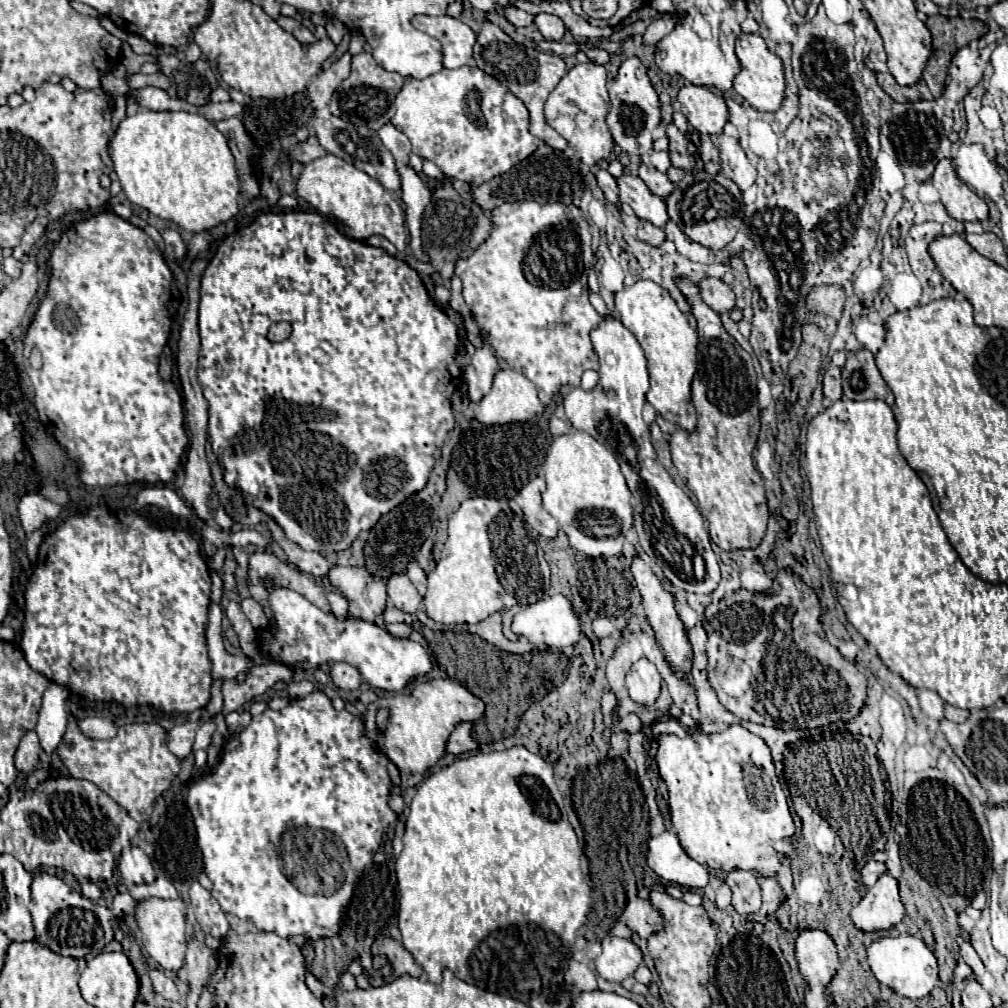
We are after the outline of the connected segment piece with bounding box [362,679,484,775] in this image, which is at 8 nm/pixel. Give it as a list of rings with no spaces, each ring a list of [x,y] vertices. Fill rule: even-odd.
[[[428,679],[414,685],[410,695],[392,695],[380,697],[378,701],[370,703],[362,713],[364,733],[374,745],[380,745],[382,753],[400,769],[404,775],[424,775],[430,767],[436,765],[438,759],[446,753],[446,743],[454,727],[462,721],[478,721],[484,715],[484,703],[474,697],[464,685],[452,679]],[[384,707],[390,711],[388,729],[384,735],[376,731],[376,711]]]

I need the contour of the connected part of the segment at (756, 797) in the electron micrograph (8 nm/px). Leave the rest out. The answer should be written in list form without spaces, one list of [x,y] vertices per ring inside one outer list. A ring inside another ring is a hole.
[[[730,725],[726,731],[720,733],[696,731],[686,735],[684,739],[676,735],[662,735],[662,741],[658,741],[656,763],[660,777],[664,779],[670,793],[672,827],[680,839],[680,845],[684,845],[688,857],[692,857],[700,865],[708,865],[710,869],[720,869],[724,873],[730,873],[734,869],[744,869],[744,871],[756,871],[762,877],[778,875],[780,859],[778,851],[774,849],[774,843],[776,839],[792,837],[796,825],[788,807],[788,799],[776,777],[770,749],[760,737],[756,737],[742,725]],[[748,761],[752,763],[748,765],[750,785],[746,787],[742,783],[742,769]]]

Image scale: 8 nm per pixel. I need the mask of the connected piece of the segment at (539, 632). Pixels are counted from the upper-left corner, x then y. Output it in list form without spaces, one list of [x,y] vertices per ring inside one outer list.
[[[554,595],[542,601],[536,601],[524,607],[512,621],[512,631],[516,635],[526,637],[534,645],[548,645],[550,649],[562,649],[568,645],[576,645],[580,641],[582,631],[582,617],[574,611],[572,603],[564,595]]]

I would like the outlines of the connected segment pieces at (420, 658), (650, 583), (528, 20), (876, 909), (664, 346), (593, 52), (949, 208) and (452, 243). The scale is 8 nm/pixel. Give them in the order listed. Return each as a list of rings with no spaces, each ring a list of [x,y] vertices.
[[[264,577],[262,585],[268,589],[268,607],[272,609],[274,617],[268,629],[256,629],[256,643],[258,651],[272,661],[300,669],[318,669],[324,663],[344,661],[354,665],[370,687],[382,691],[402,691],[410,679],[432,669],[430,653],[420,643],[396,639],[384,627],[364,619],[336,619],[334,613],[320,611],[300,593],[274,587],[272,577]]]
[[[634,557],[632,561],[632,575],[636,579],[636,587],[640,589],[642,593],[642,603],[644,603],[644,611],[648,615],[648,621],[656,633],[656,641],[660,645],[660,649],[664,651],[664,657],[666,661],[672,665],[672,671],[678,675],[678,677],[686,677],[686,671],[692,667],[692,647],[688,643],[688,637],[684,633],[684,627],[682,627],[682,621],[678,619],[678,613],[674,609],[674,597],[672,593],[668,593],[660,579],[652,573],[652,569],[640,559],[640,557]]]
[[[508,7],[508,9],[504,9],[504,15],[506,15],[506,19],[512,23],[512,25],[516,25],[516,27],[520,27],[520,25],[532,25],[534,23],[534,15],[530,15],[530,13],[526,13],[526,11],[522,11],[522,9],[518,9],[518,7]]]
[[[884,873],[876,885],[868,889],[858,907],[852,909],[850,917],[856,929],[864,933],[896,927],[906,917],[906,909],[898,897],[898,881],[890,873]]]
[[[636,281],[616,293],[616,313],[622,325],[636,337],[644,349],[650,373],[648,403],[678,427],[692,431],[696,427],[696,411],[690,399],[690,383],[696,373],[696,345],[698,333],[688,325],[686,315],[676,307],[676,301],[666,289],[654,281]]]
[[[592,47],[592,49],[586,51],[586,55],[588,55],[588,59],[590,59],[592,63],[598,63],[598,65],[606,65],[606,63],[610,61],[610,53],[604,51],[604,49],[596,49],[596,47]]]
[[[942,159],[936,165],[932,175],[934,187],[940,193],[940,201],[946,207],[946,213],[958,221],[986,221],[988,205],[978,197],[966,183],[962,183],[948,159]]]
[[[438,185],[422,215],[422,241],[424,251],[430,255],[430,263],[424,265],[424,275],[438,271],[442,279],[448,281],[454,275],[454,263],[466,259],[488,237],[488,233],[490,219],[470,197],[462,197],[452,189],[452,185]]]

